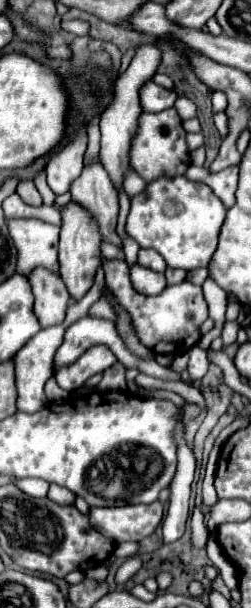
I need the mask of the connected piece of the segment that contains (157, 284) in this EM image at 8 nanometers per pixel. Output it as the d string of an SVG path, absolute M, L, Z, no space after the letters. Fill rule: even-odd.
M138 263L131 267L130 275L133 288L145 296L161 294L161 290L167 286L164 273L152 271Z

